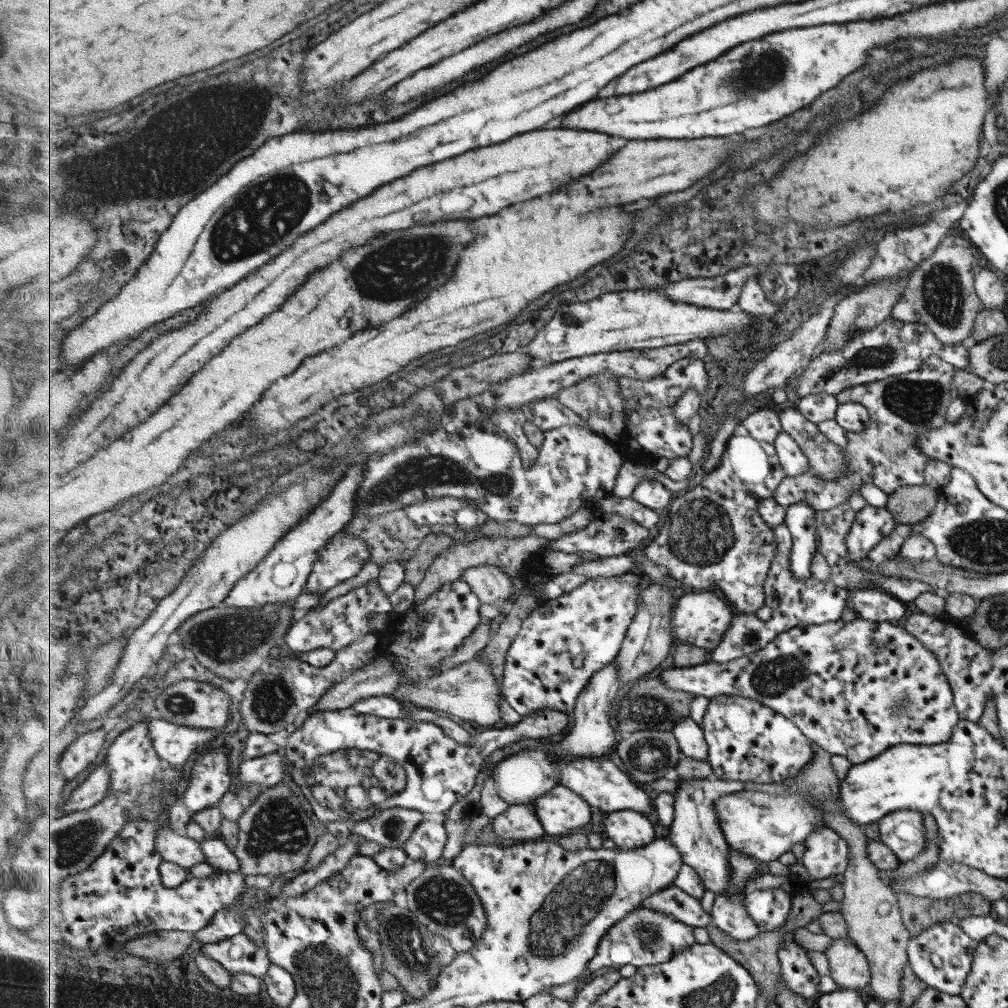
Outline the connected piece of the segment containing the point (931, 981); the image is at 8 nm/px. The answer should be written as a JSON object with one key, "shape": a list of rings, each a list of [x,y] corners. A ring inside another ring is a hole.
{"shape":[[[935,923],[921,930],[917,936],[910,937],[906,944],[906,960],[911,971],[926,987],[958,996],[970,972],[973,950],[977,948],[977,943],[967,933],[963,933],[957,923]]]}

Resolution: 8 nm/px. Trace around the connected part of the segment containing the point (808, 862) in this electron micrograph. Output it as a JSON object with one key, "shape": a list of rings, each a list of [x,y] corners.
{"shape":[[[827,826],[813,830],[804,845],[805,852],[799,861],[805,867],[808,878],[795,879],[797,888],[804,888],[809,881],[827,879],[832,874],[842,874],[849,864],[847,841]]]}

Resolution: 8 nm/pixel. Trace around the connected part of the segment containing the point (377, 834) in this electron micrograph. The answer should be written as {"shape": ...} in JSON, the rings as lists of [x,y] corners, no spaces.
{"shape":[[[393,807],[351,824],[350,829],[352,833],[383,847],[406,846],[409,837],[423,819],[425,813],[419,810]]]}

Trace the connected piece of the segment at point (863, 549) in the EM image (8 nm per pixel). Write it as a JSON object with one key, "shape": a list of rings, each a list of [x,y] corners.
{"shape":[[[866,505],[857,511],[845,540],[850,562],[861,570],[867,569],[868,555],[873,546],[888,538],[897,526],[892,514],[884,507]]]}

